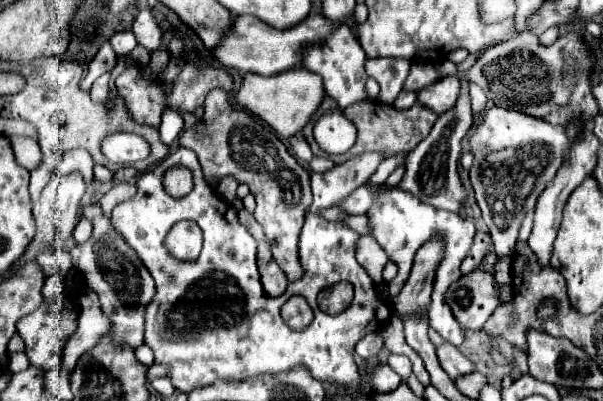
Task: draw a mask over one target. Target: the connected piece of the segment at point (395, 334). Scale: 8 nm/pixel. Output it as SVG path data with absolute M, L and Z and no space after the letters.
M397 315L391 317L391 321L387 323L387 327L381 331L385 347L391 347L391 353L403 353L411 359L413 363L413 373L417 375L417 379L421 381L421 357L405 343L403 337L403 327L401 327L401 319Z

